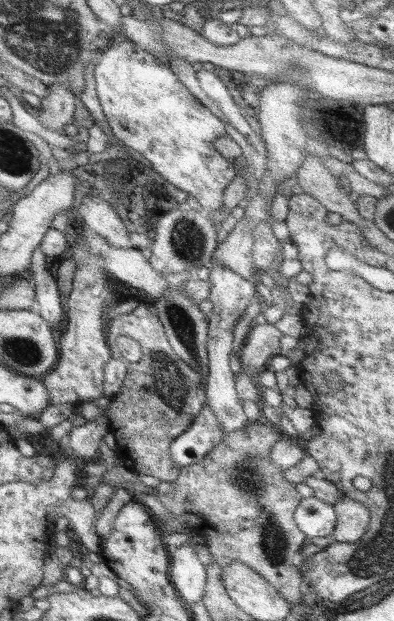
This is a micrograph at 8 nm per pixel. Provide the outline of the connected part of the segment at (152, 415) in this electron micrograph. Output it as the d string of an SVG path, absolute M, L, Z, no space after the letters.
M138 305L128 315L114 315L106 323L106 347L116 345L118 337L130 337L140 345L140 361L130 363L122 391L110 399L108 429L112 431L120 465L132 473L150 475L158 481L172 481L178 467L170 457L170 443L182 435L204 409L204 383L198 371L190 369L176 353L170 351L160 323L146 305Z

